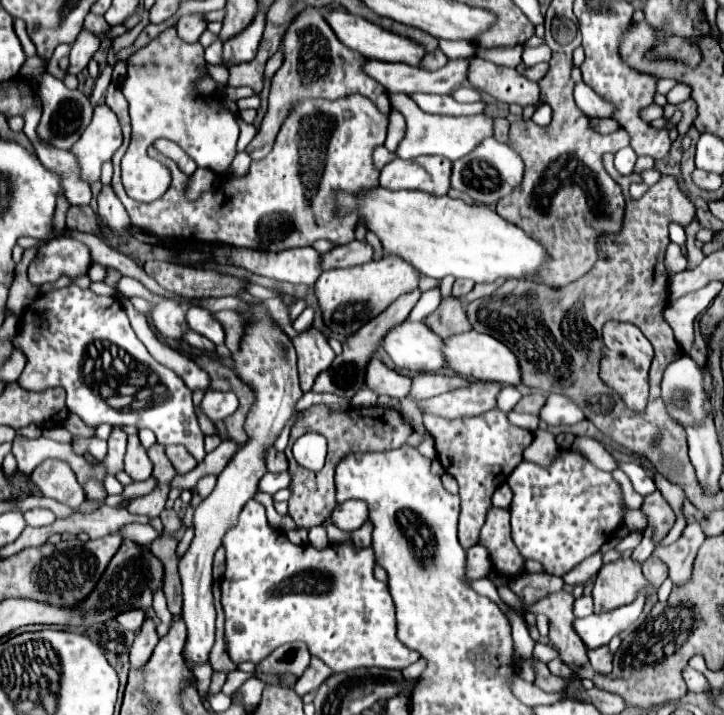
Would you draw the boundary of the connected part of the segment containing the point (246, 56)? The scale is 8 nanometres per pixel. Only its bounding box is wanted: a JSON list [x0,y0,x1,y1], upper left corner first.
[221,10,265,68]

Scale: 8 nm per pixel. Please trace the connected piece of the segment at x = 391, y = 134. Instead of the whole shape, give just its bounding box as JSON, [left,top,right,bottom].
[385,110,405,152]

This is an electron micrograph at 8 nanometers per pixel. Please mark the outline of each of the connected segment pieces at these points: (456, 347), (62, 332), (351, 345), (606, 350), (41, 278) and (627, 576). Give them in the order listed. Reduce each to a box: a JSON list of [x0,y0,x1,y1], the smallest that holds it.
[[441,330,521,386],[13,286,205,462],[313,290,421,396],[599,320,653,412],[29,236,89,286],[593,558,649,614]]

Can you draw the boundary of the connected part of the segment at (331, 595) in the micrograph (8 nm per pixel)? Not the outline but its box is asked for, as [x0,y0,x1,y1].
[221,500,421,672]

